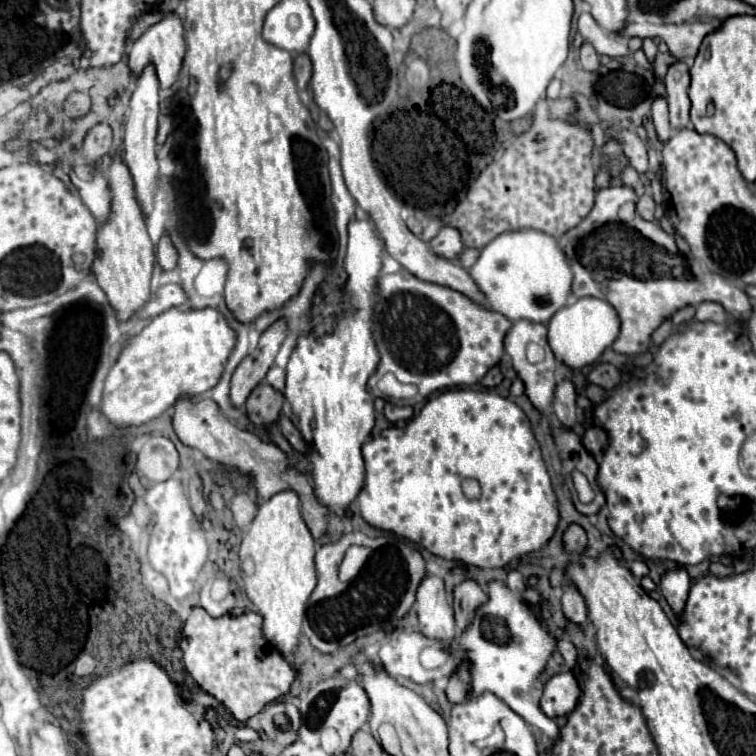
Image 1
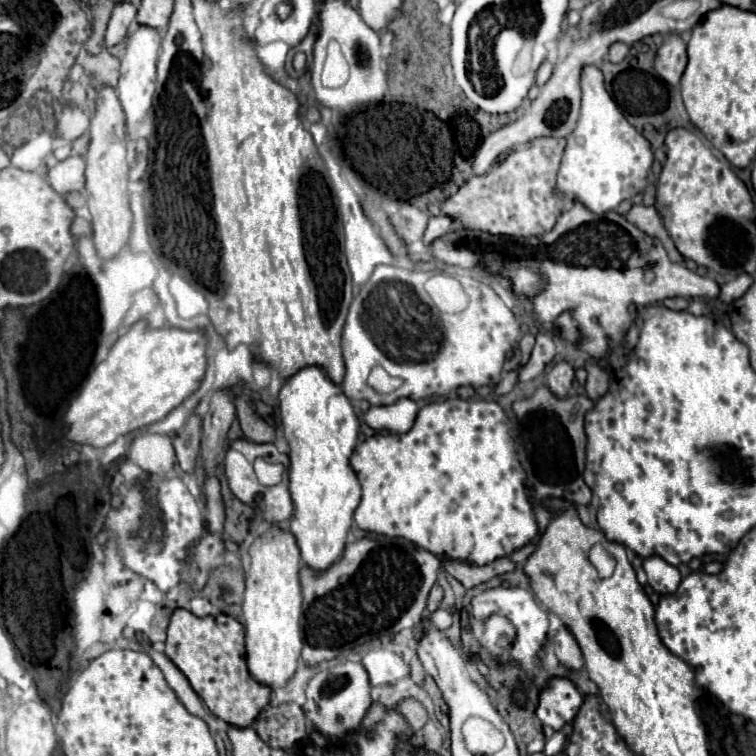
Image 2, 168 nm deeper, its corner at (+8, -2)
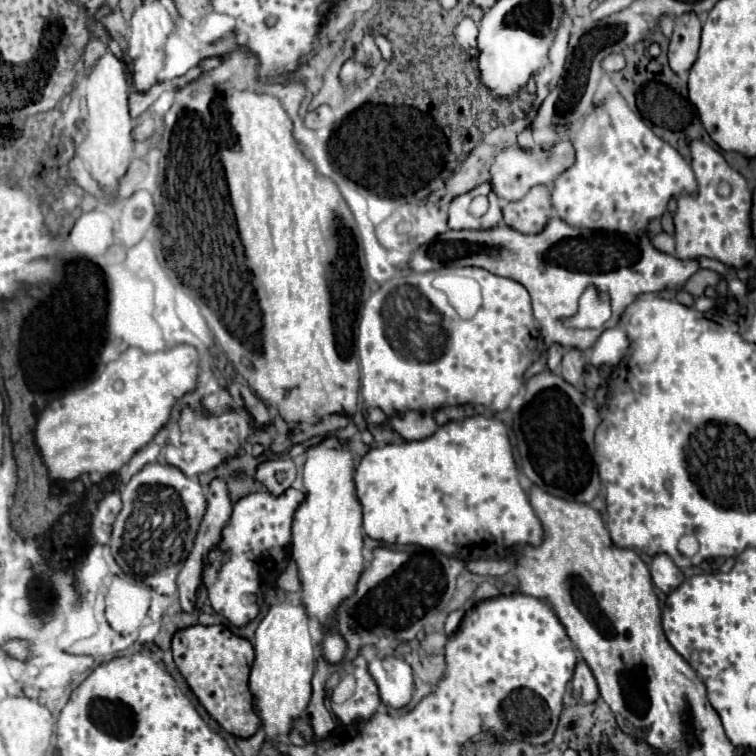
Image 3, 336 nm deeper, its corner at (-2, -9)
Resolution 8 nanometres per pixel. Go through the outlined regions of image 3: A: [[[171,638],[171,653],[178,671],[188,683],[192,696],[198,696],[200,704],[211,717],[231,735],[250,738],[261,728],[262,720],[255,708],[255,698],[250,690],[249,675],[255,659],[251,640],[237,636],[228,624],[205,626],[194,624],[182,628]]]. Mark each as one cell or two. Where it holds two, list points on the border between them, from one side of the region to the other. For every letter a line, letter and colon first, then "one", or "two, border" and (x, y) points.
A: one

